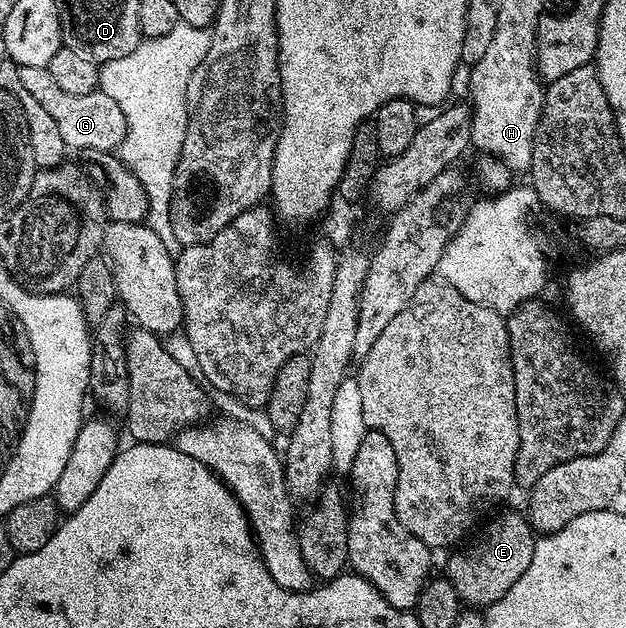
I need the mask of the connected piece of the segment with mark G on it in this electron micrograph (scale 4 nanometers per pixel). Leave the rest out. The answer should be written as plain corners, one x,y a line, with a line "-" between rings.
22,66
20,75
23,86
34,96
34,100
38,100
38,104
42,104
42,109
56,121
65,147
69,151
119,151
128,129
126,128
126,116
122,116
122,108
118,108
118,103
111,96
106,96
98,88
94,92
86,92
86,96
73,96
71,92
64,91
54,81
54,76
50,76
46,66
38,68

